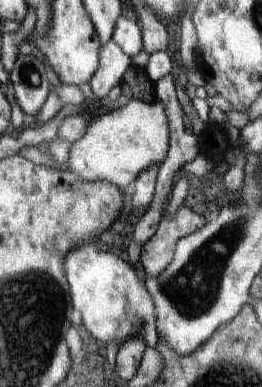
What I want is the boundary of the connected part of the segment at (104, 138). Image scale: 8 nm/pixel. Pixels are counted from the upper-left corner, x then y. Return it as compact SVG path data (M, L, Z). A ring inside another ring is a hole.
M156 97L151 103L141 100L131 100L128 104L112 112L104 114L96 122L88 125L86 134L72 143L67 165L72 171L85 181L108 181L121 190L131 189L137 176L150 167L156 167L164 162L169 149L169 122L163 102Z

